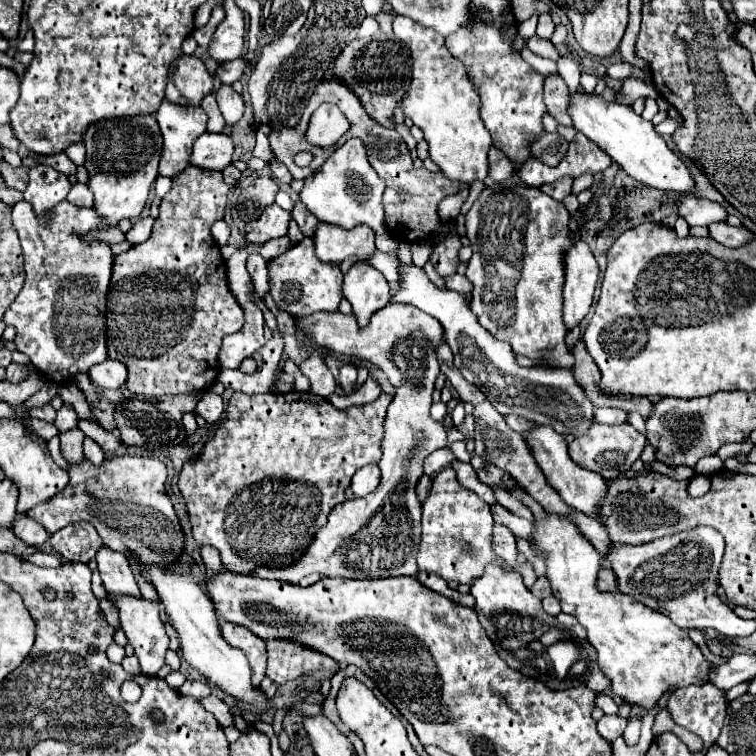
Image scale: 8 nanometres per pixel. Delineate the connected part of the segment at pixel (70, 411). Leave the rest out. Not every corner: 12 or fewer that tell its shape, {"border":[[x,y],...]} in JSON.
{"border":[[71,405],[57,411],[55,427],[61,433],[77,427],[79,417]]}

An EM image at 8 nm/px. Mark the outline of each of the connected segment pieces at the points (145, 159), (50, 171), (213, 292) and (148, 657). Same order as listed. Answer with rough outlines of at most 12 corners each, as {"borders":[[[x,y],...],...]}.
{"borders":[[[155,115],[85,131],[95,209],[139,217],[157,179]],[[47,165],[29,171],[25,201],[43,215],[71,189],[67,175]],[[185,169],[115,257],[107,353],[135,395],[211,387],[243,327],[211,225]],[[109,593],[145,675],[165,665],[159,603]]]}

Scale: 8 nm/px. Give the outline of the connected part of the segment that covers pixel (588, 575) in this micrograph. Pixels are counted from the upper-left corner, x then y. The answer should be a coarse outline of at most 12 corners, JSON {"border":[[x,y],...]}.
{"border":[[561,515],[533,521],[553,595],[613,693],[651,709],[711,663],[669,617],[597,589],[603,557]]}

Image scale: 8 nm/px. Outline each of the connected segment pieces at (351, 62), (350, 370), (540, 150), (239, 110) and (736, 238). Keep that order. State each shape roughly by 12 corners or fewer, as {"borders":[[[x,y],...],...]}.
{"borders":[[[395,37],[355,39],[333,73],[379,125],[411,83]],[[353,365],[339,369],[339,385],[351,393],[357,381],[357,369]],[[545,133],[531,143],[531,157],[559,165],[569,143],[559,133]],[[229,85],[217,89],[217,103],[227,125],[245,113],[245,101]],[[713,223],[709,237],[727,247],[739,247],[753,237],[749,229]]]}

